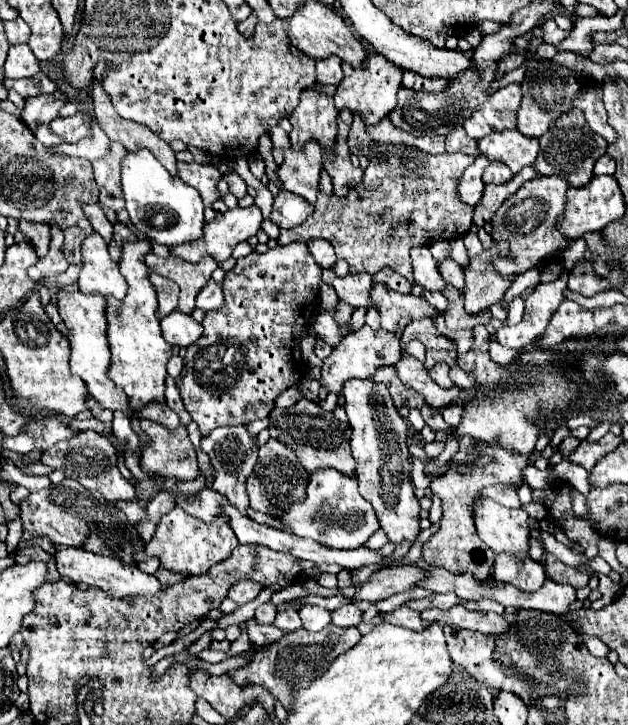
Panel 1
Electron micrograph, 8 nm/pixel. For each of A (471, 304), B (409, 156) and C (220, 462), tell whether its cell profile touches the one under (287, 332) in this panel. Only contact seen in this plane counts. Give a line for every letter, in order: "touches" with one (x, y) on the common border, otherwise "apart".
A: apart
B: touches (292, 241)
C: touches (223, 426)

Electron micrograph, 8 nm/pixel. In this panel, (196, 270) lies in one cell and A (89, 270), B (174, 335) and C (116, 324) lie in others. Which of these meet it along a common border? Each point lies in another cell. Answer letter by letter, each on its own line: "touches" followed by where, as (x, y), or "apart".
A: apart
B: touches (183, 311)
C: touches (145, 260)

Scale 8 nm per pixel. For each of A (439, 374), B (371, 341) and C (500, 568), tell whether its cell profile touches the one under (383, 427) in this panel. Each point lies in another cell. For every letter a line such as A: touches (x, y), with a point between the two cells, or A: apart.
A: apart
B: touches (352, 377)
C: apart

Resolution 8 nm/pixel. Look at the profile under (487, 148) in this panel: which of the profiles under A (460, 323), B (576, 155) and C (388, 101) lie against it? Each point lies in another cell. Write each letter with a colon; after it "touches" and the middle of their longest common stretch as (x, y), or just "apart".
A: apart
B: touches (538, 152)
C: apart

